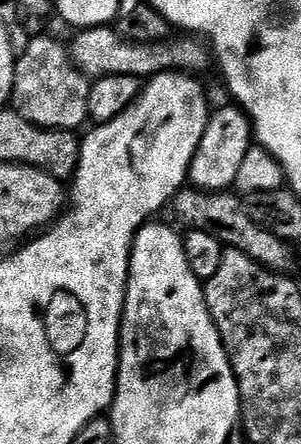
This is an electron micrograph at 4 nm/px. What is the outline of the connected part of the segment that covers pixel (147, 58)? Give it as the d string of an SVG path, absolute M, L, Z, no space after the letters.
M105 25L81 29L76 36L70 46L72 58L77 68L94 80L103 79L105 76L133 76L144 80L169 71L200 74L208 60L210 64L209 45L196 38L172 38L163 43L134 43L122 38L113 27Z

